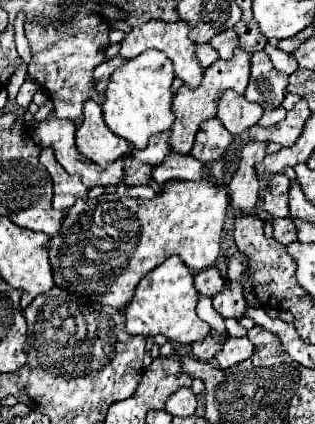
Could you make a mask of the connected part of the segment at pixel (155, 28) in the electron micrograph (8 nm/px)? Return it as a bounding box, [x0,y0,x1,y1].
[119,20,203,88]

